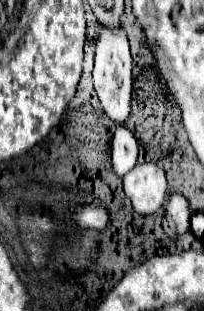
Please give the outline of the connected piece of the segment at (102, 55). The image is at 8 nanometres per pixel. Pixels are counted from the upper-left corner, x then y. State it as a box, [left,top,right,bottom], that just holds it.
[94,29,132,125]

